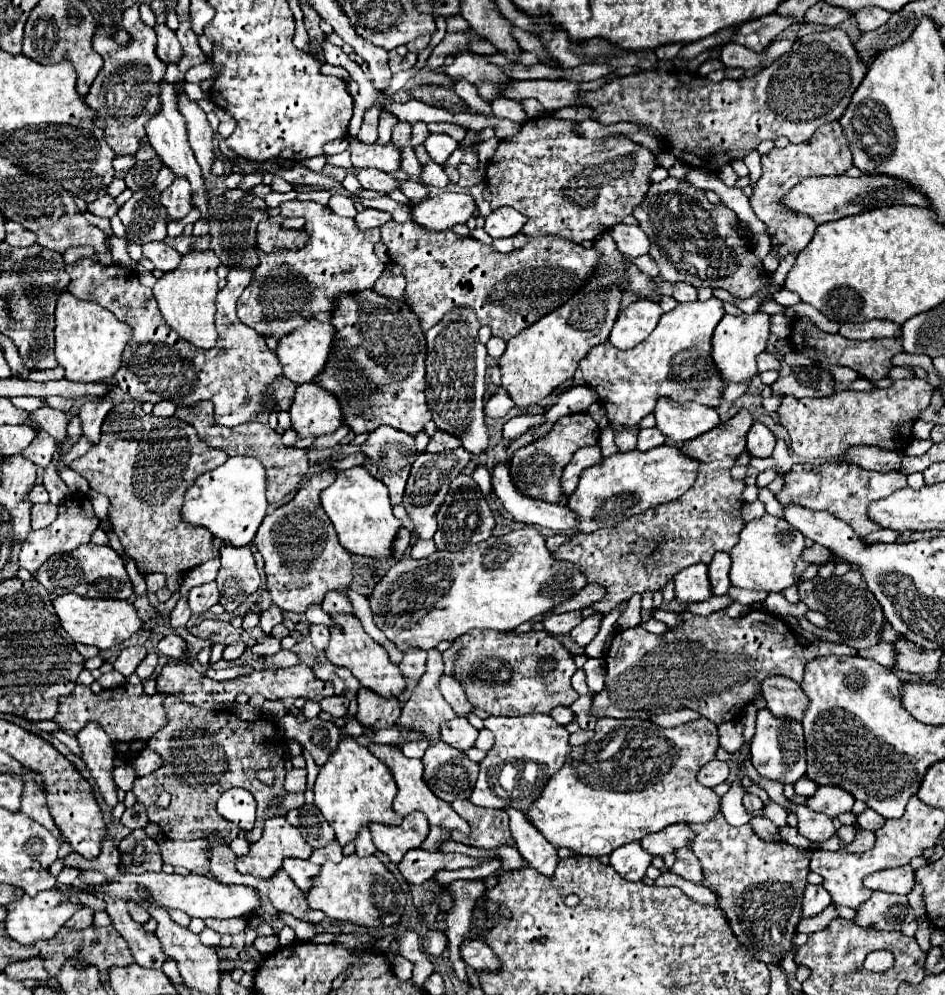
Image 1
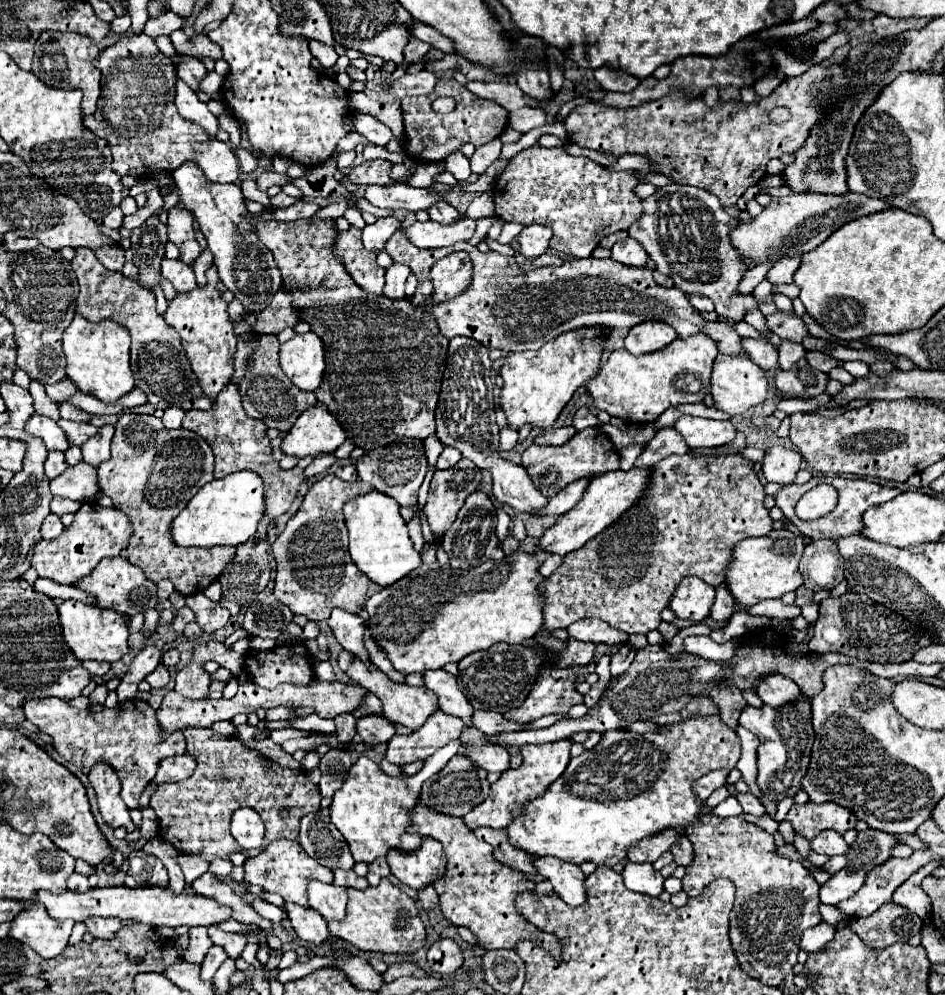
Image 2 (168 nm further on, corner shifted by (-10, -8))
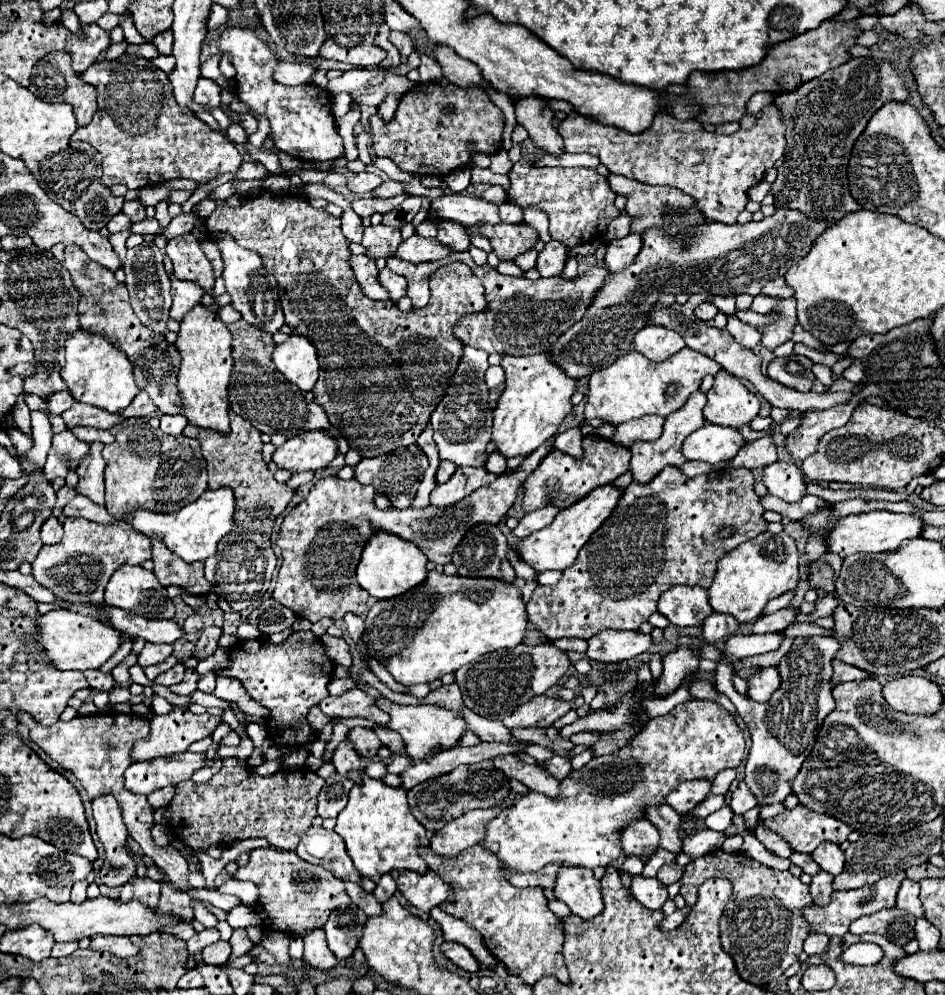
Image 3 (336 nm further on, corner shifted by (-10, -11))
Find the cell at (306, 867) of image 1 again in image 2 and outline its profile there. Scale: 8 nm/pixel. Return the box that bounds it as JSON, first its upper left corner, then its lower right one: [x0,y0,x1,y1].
[307,881,349,923]

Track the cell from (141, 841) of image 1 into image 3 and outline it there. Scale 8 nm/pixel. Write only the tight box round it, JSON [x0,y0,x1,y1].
[119,876,161,908]

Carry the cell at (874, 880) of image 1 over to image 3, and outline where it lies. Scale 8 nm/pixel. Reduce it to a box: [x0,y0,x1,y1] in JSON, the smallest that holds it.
[897,880,923,918]

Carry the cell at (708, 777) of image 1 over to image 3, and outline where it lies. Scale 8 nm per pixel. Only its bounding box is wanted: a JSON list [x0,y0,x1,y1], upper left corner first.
[667,780,711,814]

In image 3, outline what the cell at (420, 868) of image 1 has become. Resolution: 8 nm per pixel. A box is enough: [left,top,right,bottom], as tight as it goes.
[429,906,497,968]

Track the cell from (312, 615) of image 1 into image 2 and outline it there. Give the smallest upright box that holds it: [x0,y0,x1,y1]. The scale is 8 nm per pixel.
[329,609,371,663]

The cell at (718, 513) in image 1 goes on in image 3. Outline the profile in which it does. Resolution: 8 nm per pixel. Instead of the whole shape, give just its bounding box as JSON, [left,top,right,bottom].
[527,466,767,640]

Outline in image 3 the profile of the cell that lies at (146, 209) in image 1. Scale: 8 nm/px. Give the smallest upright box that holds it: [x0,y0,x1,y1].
[123,242,171,334]

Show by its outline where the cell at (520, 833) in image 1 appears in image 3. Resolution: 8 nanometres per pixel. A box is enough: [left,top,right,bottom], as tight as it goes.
[553,866,603,920]

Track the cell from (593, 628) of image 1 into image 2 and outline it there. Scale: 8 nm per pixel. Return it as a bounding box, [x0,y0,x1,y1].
[457,639,597,713]

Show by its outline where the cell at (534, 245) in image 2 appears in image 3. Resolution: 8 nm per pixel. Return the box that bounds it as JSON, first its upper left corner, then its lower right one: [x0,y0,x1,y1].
[537,240,567,278]

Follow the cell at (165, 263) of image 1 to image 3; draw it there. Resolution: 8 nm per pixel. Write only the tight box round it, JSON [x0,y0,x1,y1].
[169,276,203,320]

